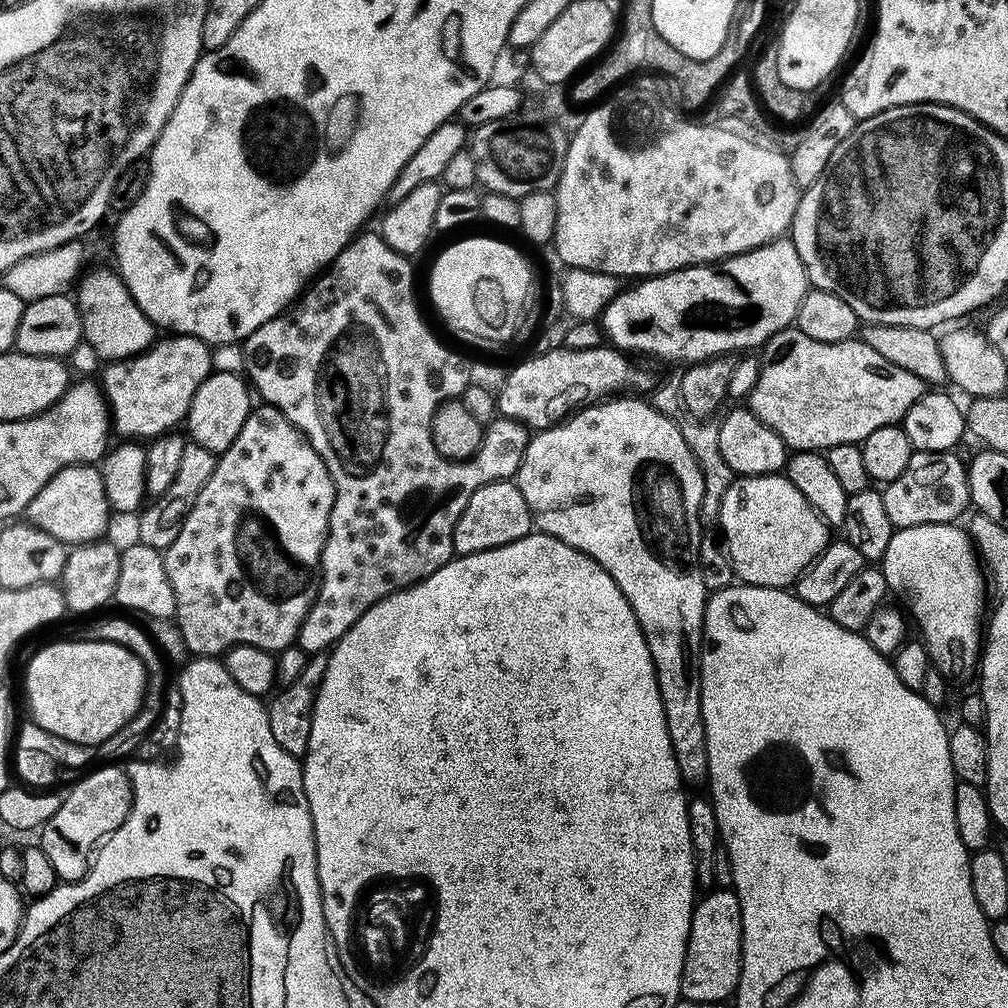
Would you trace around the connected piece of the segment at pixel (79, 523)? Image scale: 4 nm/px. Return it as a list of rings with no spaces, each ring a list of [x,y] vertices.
[[[96,466],[62,470],[62,474],[55,476],[46,486],[46,490],[42,490],[42,494],[38,494],[34,502],[30,502],[26,513],[27,523],[33,528],[42,530],[69,546],[103,541],[104,531],[107,530],[108,523],[112,519],[114,519],[114,513],[106,498],[104,479],[100,468]]]

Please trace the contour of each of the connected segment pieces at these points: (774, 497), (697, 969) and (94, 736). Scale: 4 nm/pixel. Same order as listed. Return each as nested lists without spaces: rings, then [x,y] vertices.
[[[784,474],[736,478],[722,498],[718,524],[724,527],[737,581],[749,588],[791,589],[834,539],[830,525]]]
[[[712,890],[692,910],[692,925],[686,950],[686,962],[682,970],[681,997],[690,1003],[707,1006],[724,1004],[740,990],[744,969],[744,923],[742,906],[735,891]]]
[[[68,640],[64,644],[52,644],[49,648],[44,648],[32,661],[28,664],[28,708],[31,719],[36,721],[38,726],[42,726],[42,730],[46,730],[50,734],[58,734],[58,738],[66,738],[75,744],[81,744],[87,748],[95,749],[96,744],[104,744],[107,740],[115,741],[119,737],[120,731],[127,726],[144,706],[145,696],[148,692],[149,671],[145,661],[135,656],[131,647],[123,644],[110,644],[106,640]]]

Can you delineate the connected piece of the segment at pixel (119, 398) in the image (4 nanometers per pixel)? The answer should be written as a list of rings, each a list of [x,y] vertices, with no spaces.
[[[170,336],[149,352],[105,367],[102,391],[109,405],[115,433],[124,440],[159,439],[187,421],[198,389],[214,372],[213,349],[193,336]]]

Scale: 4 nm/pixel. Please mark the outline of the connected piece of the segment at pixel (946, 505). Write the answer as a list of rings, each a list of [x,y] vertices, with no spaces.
[[[916,452],[906,466],[906,474],[883,489],[886,514],[897,530],[931,524],[955,524],[964,511],[969,511],[972,495],[968,485],[965,461],[950,452]]]

